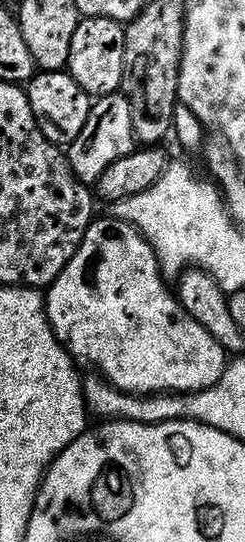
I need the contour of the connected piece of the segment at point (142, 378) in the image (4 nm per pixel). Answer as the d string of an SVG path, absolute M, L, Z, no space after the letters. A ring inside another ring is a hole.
M118 218L111 219L95 219L89 225L89 229L85 234L80 248L76 251L75 257L71 259L65 270L45 293L45 312L49 321L50 330L59 337L65 337L66 343L72 355L77 359L78 363L89 374L85 379L85 391L83 390L86 404L103 415L113 415L115 417L123 417L131 421L139 423L161 423L163 421L180 420L180 409L186 397L216 386L221 375L224 373L227 364L227 355L222 350L220 344L216 342L206 331L204 326L194 320L192 316L181 306L178 298L171 292L169 293L166 285L163 283L163 274L158 266L157 255L152 247L135 226L122 221Z

